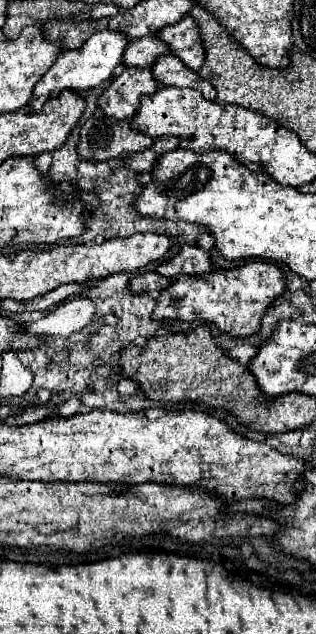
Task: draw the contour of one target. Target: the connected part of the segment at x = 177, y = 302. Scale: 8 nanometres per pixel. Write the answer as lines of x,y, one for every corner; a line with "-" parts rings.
249,262
233,270
215,270
201,276
179,276
157,300
153,320
177,318
183,322
215,322
231,336
251,336
261,330
261,318
285,292
285,276
269,262

